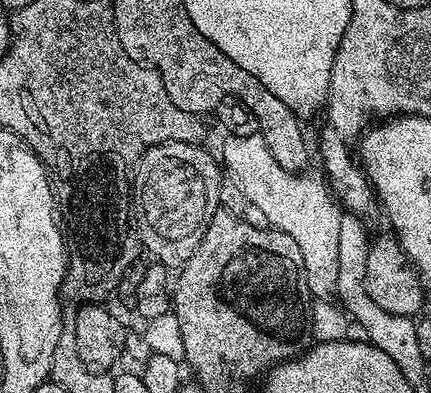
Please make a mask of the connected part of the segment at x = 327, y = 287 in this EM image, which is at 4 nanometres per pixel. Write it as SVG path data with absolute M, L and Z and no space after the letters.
M259 134L248 137L226 135L223 140L221 166L240 185L248 203L256 205L256 209L268 217L273 230L288 233L288 237L300 245L308 289L314 298L310 304L313 338L320 343L345 339L351 318L337 302L329 303L326 300L333 300L336 295L340 223L344 214L342 208L335 203L330 188L321 178L313 179L307 173L284 170Z

